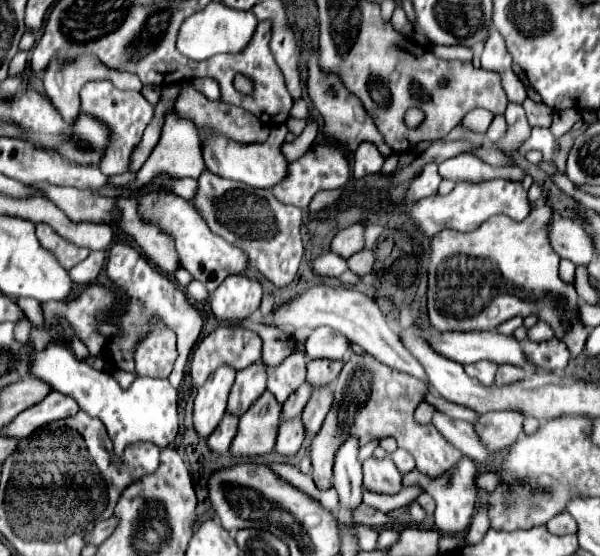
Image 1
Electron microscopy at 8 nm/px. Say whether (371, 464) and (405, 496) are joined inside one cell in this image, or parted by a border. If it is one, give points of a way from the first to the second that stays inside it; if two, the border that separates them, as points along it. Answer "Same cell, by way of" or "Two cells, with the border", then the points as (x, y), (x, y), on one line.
Two cells, with the border (363, 490), (395, 495), (396, 493), (399, 493), (403, 488)

